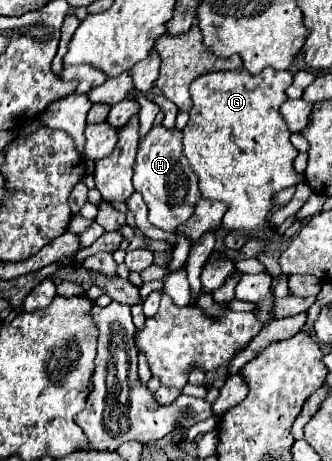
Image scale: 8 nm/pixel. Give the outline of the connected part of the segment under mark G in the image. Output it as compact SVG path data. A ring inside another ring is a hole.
M268 69L250 75L248 71L218 71L218 73L206 73L198 77L190 85L192 95L192 109L190 109L190 121L184 127L184 155L192 167L192 171L198 177L198 187L204 199L222 201L228 205L228 211L222 217L220 229L228 231L274 231L270 225L270 211L274 209L274 195L280 193L286 187L300 183L300 173L294 169L294 159L298 155L296 147L290 143L290 131L284 123L284 117L280 115L280 105L288 101L286 87L292 83L290 71L278 71Z

